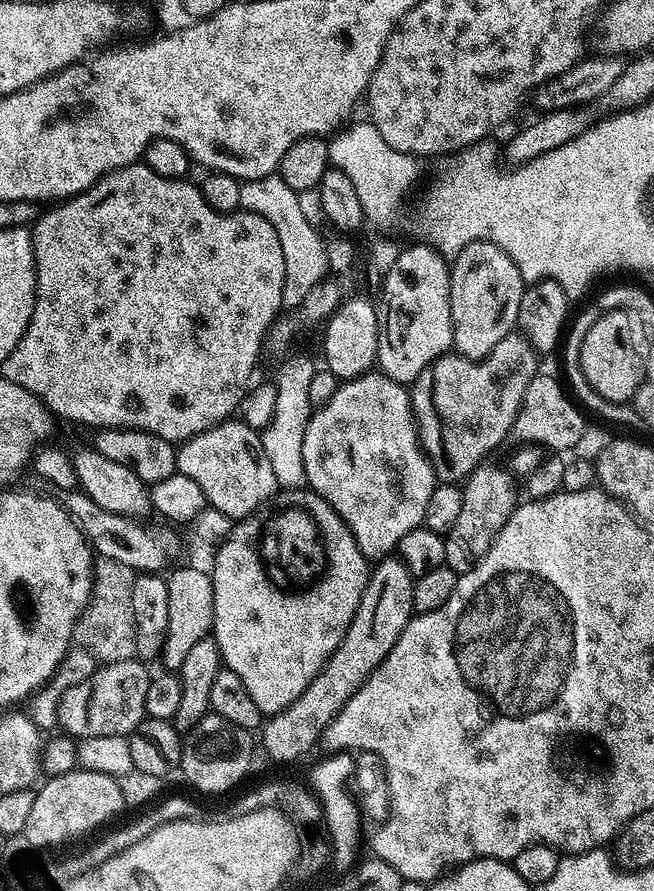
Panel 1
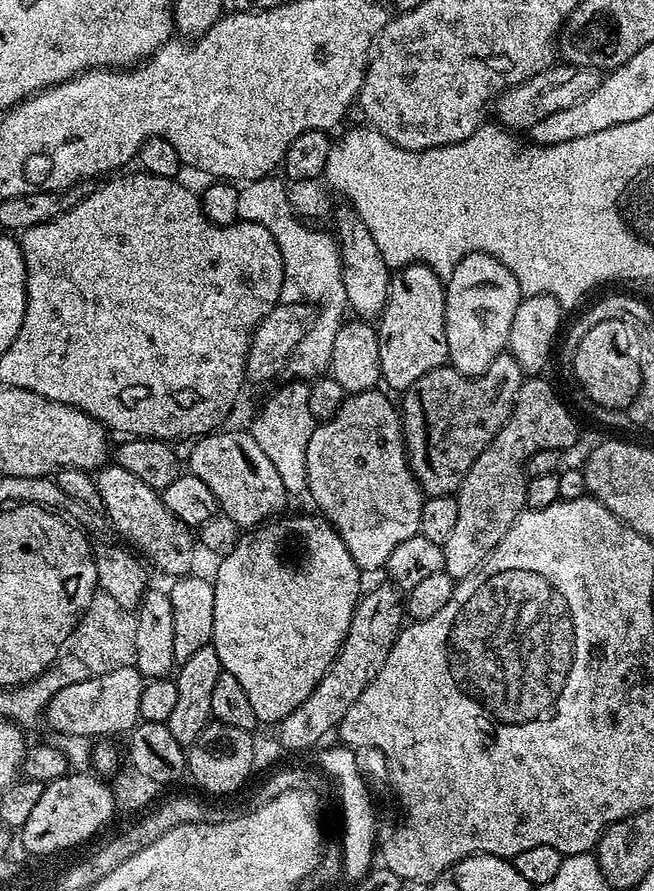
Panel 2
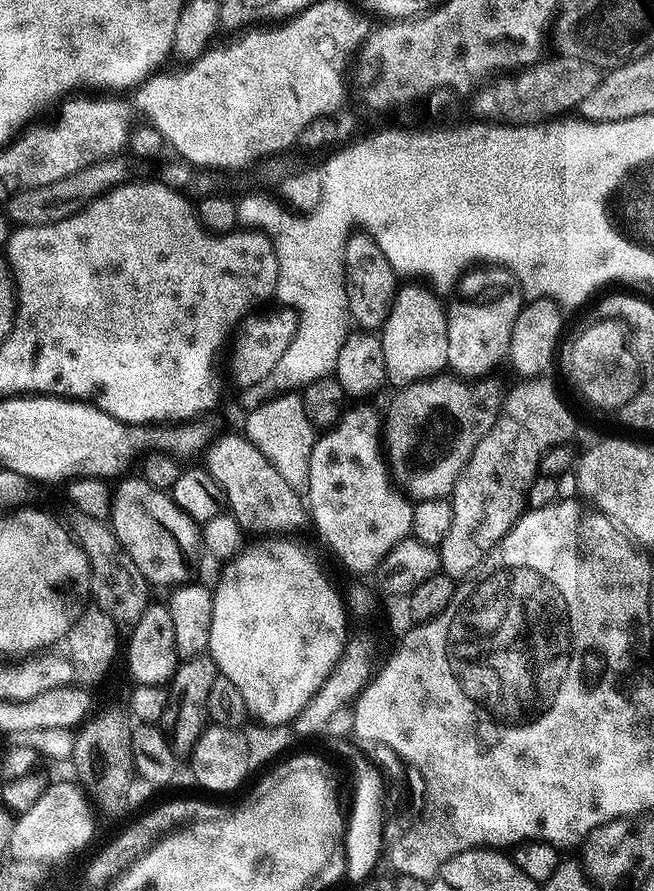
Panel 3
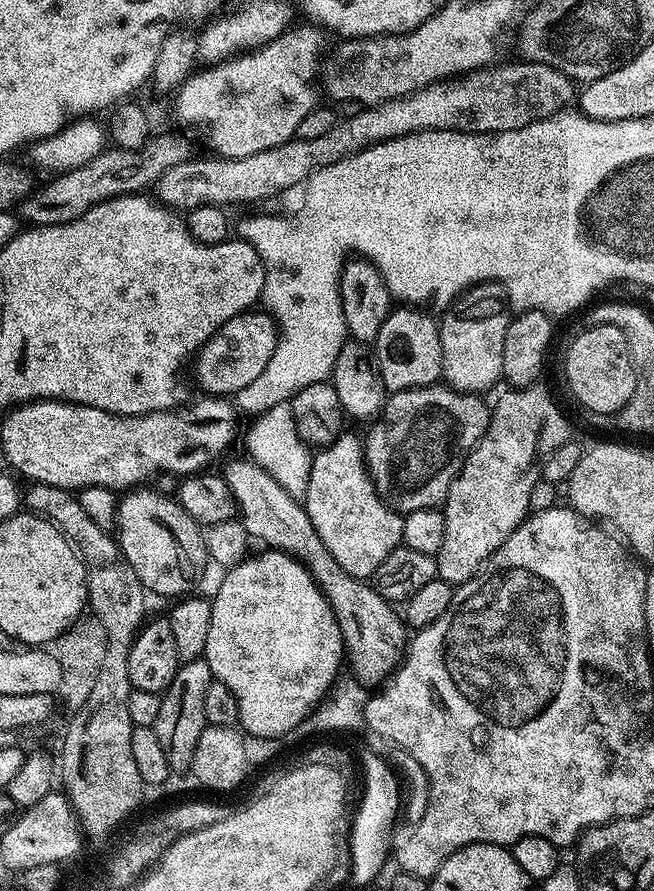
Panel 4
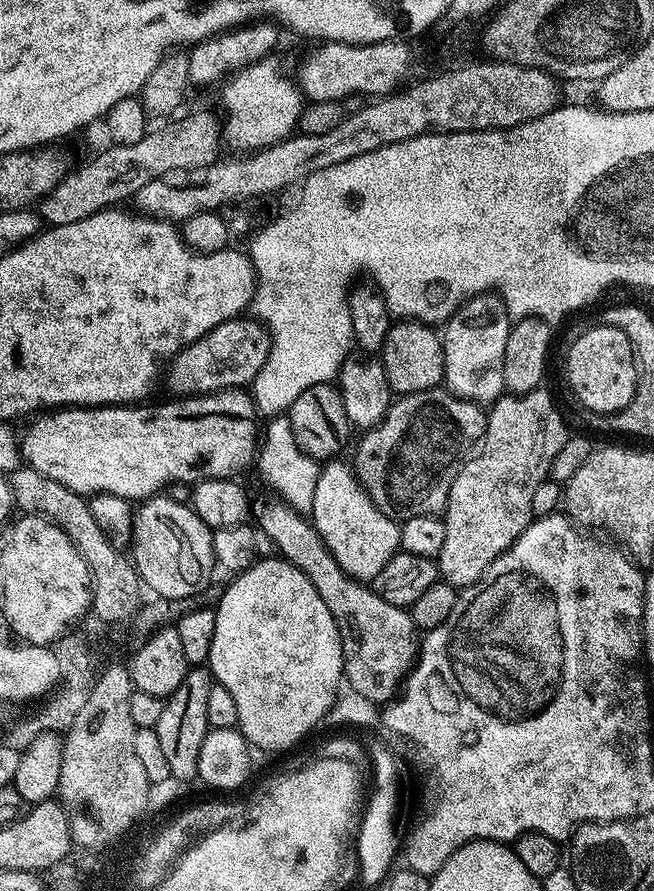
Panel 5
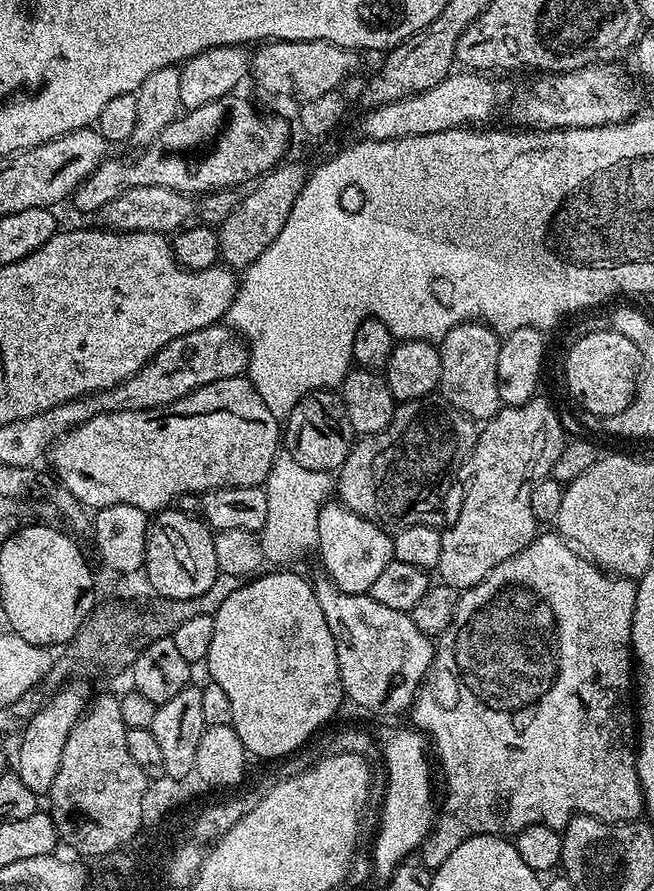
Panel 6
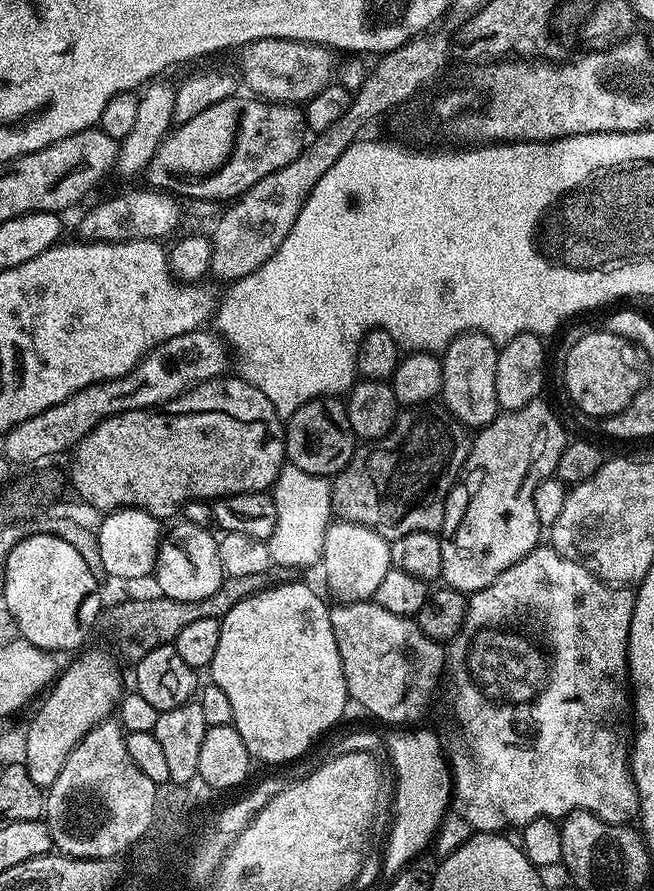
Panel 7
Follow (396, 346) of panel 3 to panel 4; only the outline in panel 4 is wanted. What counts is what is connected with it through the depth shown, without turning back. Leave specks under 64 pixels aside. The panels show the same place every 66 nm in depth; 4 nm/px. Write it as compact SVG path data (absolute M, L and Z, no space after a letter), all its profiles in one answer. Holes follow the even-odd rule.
M396 306L388 313L386 322L382 322L382 330L374 345L376 367L380 369L380 377L389 393L405 392L411 388L431 388L443 377L442 342L440 341L440 326L431 320L427 311L415 306Z

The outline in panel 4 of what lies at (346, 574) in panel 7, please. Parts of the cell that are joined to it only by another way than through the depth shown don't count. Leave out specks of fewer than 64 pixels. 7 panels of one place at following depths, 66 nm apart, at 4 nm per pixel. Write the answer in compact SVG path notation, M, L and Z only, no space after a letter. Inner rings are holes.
M341 434L334 443L321 447L313 455L310 486L308 493L302 498L302 503L314 530L318 530L318 538L322 538L322 542L326 542L326 550L334 554L334 562L338 562L338 566L342 566L346 574L367 581L378 570L378 566L386 562L386 554L401 547L404 516L381 500L371 478L368 477L368 469L364 467L364 445L361 437L348 435Z

